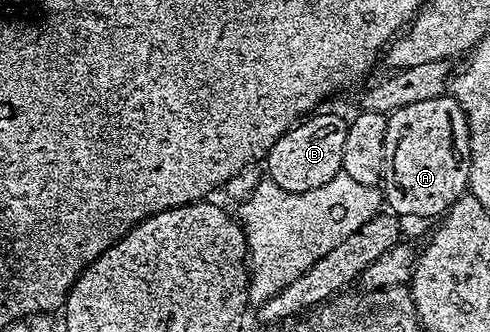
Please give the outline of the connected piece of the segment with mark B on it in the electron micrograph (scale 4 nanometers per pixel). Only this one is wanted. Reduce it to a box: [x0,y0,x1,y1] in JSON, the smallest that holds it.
[264,112,350,191]

